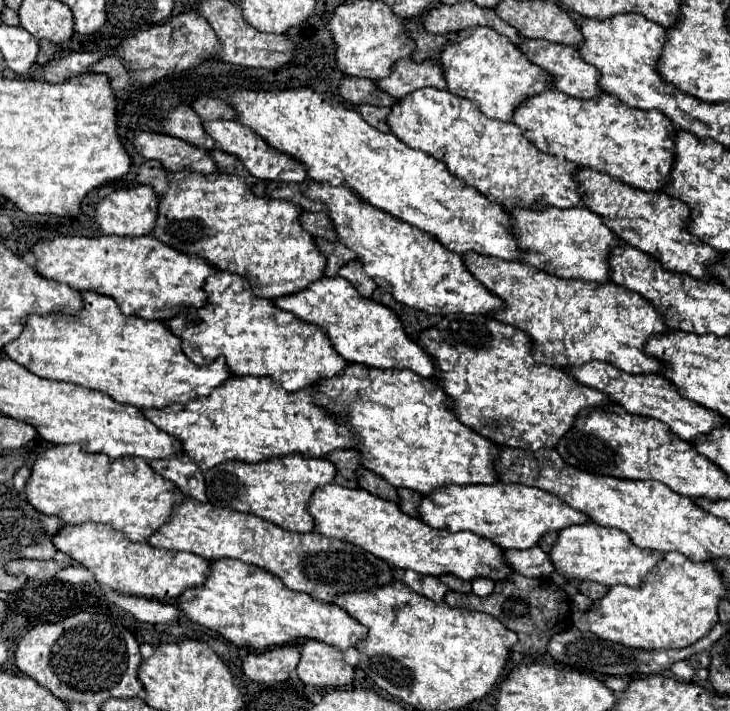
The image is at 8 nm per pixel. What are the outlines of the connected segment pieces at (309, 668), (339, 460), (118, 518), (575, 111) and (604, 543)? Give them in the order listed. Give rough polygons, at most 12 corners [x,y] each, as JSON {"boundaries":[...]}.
{"boundaries":[[[302,645],[298,677],[314,687],[344,687],[354,679],[342,651]],[[354,449],[326,455],[336,467],[336,483],[358,487],[354,471],[360,453]],[[54,445],[24,497],[64,523],[138,543],[186,499],[136,459]],[[558,89],[514,123],[542,153],[662,191],[676,129],[658,109]],[[570,525],[548,553],[564,579],[638,587],[662,553]]]}

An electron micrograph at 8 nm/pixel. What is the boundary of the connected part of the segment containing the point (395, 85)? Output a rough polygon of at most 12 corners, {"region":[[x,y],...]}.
{"region":[[400,59],[378,87],[402,99],[420,89],[446,89],[438,63]]}

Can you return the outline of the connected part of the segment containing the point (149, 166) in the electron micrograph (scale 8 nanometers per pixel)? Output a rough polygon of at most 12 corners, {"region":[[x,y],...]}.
{"region":[[144,161],[136,181],[162,195],[168,187],[168,171],[158,161]]}

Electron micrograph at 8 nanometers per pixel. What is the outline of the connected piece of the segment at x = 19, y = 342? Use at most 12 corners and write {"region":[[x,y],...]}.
{"region":[[80,295],[2,351],[38,377],[144,409],[230,377],[164,323]]}

